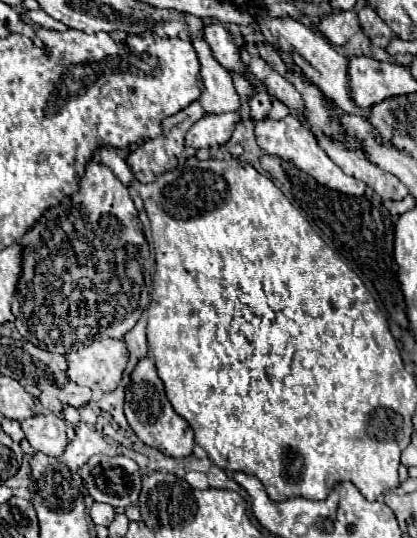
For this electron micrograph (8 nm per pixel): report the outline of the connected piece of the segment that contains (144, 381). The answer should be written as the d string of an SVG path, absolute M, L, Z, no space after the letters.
M141 359L131 375L131 383L127 387L127 399L125 399L125 417L131 425L131 429L135 431L135 435L149 447L155 447L157 451L175 457L175 459L183 459L189 457L193 453L193 429L189 427L189 423L175 413L175 409L171 407L171 403L165 397L163 391L163 383L157 377L157 369L153 359Z

